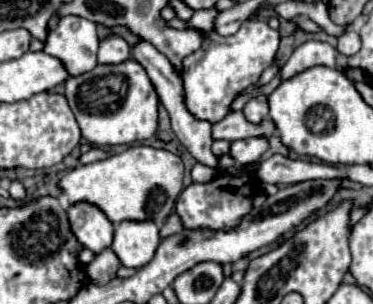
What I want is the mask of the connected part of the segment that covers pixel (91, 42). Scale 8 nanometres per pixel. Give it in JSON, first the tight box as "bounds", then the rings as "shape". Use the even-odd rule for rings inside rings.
{"bounds":[44,16,98,76],"shape":[[[66,16],[58,28],[48,32],[44,52],[64,64],[68,76],[80,76],[96,68],[98,52],[96,24],[78,16]]]}

